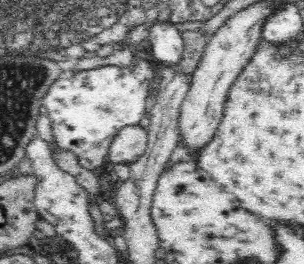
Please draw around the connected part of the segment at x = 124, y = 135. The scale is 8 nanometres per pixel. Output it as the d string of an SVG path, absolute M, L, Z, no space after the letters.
M141 125L126 126L114 137L107 156L107 166L114 164L134 164L145 151L146 129Z

